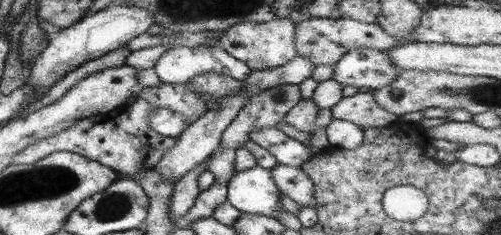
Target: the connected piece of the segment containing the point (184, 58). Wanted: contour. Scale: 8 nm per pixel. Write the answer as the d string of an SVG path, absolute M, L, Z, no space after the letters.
M177 46L164 51L154 65L154 72L160 83L182 84L203 72L215 72L243 81L250 70L219 46Z

